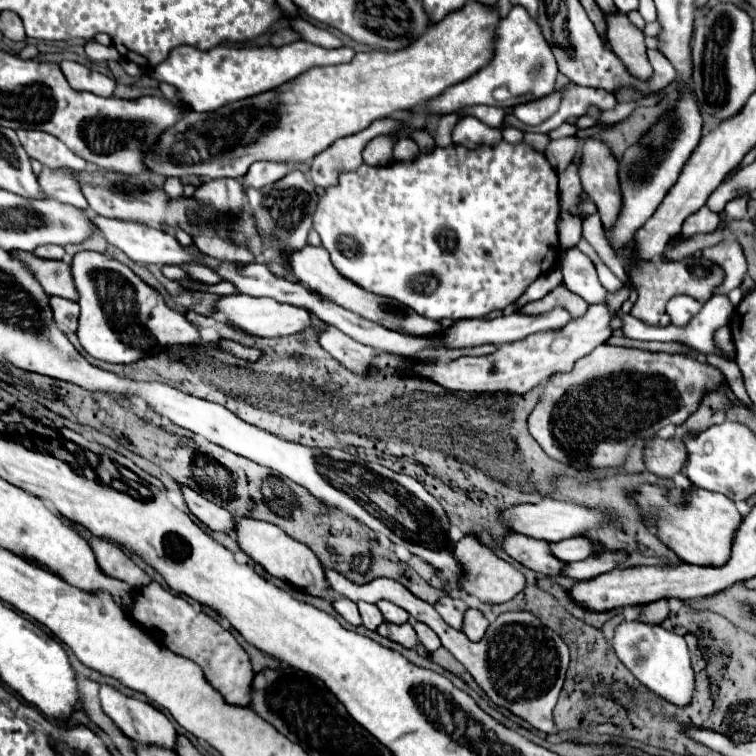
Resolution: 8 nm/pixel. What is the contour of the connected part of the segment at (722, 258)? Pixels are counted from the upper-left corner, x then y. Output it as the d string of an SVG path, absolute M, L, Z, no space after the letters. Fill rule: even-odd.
M724 239L718 245L704 249L702 253L710 261L720 263L720 267L726 271L724 285L720 285L720 291L716 291L716 293L728 293L728 291L732 291L734 287L738 287L742 283L742 279L744 279L744 275L748 271L748 265L746 265L742 245L738 241Z

